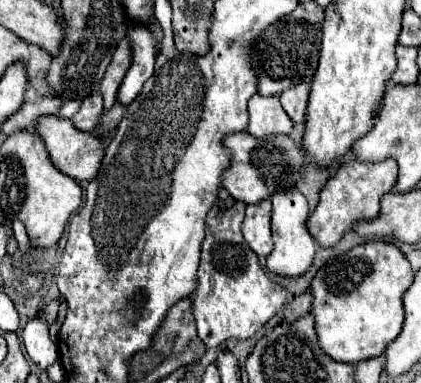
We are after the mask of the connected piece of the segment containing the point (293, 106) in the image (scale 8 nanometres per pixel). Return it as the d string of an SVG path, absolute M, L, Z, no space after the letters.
M308 84L292 86L292 88L288 88L288 90L284 90L284 92L280 94L282 106L284 106L286 114L288 114L294 122L304 122L304 120L306 120L308 94L310 94L310 86L308 86Z

